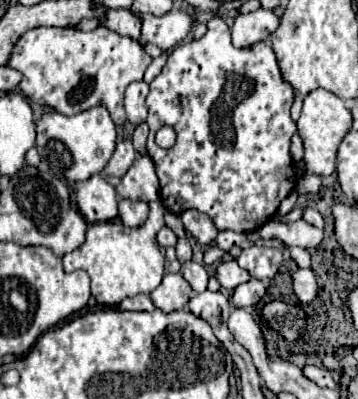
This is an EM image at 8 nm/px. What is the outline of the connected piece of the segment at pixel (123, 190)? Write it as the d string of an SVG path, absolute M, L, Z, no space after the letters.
M138 155L128 169L128 173L122 177L122 183L116 187L120 197L128 197L132 201L158 201L158 177L154 173L152 159L148 155Z

